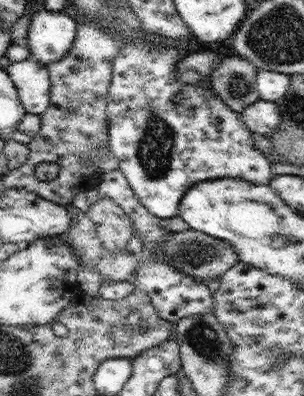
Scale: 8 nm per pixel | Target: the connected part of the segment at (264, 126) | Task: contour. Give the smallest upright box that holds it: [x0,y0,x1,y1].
[239,99,282,137]

